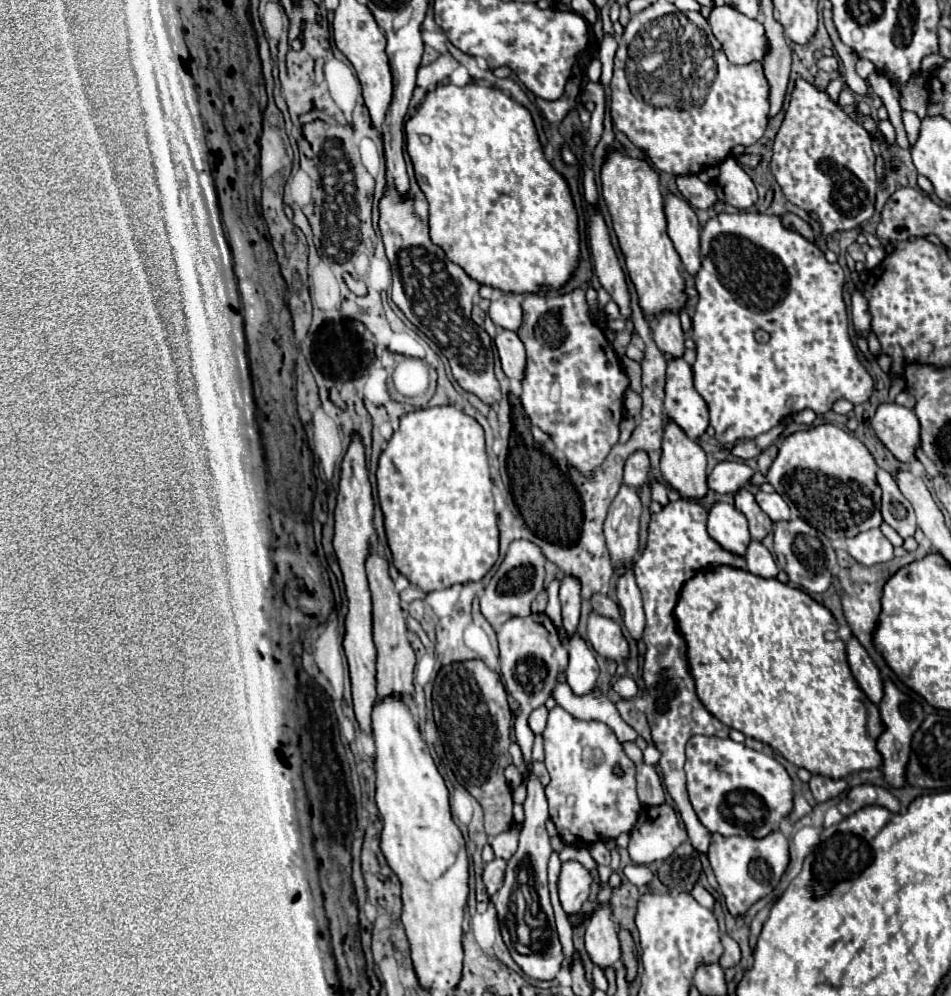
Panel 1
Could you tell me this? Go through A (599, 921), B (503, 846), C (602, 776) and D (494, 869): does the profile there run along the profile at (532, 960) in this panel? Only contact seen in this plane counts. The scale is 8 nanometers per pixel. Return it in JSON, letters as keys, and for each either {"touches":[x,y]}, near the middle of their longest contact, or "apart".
{"A":"apart","B":{"touches":[516,849]},"C":{"touches":[547,803]},"D":{"touches":[502,881]}}

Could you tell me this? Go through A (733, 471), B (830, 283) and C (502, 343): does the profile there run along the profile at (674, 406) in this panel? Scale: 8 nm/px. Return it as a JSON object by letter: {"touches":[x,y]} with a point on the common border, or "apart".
{"A":"apart","B":{"touches":[700,395]},"C":"apart"}

